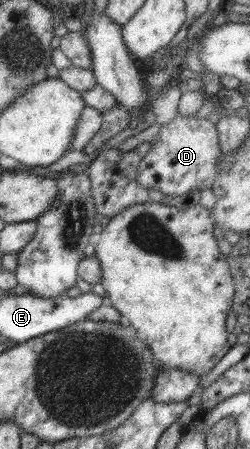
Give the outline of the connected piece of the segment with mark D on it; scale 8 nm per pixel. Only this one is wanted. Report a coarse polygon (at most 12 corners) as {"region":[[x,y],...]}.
{"region":[[163,124],[137,181],[180,196],[216,180],[221,130]]}

